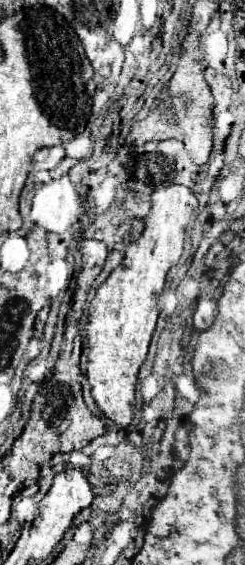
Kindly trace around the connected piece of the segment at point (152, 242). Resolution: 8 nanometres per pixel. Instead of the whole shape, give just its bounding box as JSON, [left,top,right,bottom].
[86,184,198,426]

